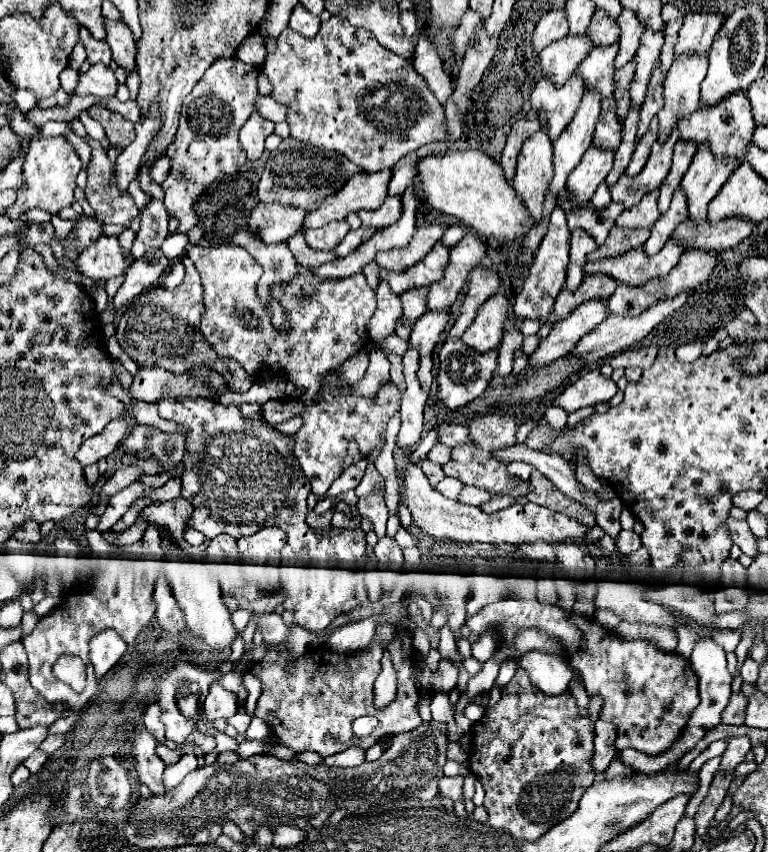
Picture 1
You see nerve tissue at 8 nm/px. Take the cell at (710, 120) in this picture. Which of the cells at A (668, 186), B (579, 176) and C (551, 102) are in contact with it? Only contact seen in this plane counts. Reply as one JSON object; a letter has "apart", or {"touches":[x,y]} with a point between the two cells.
{"A":{"touches":[689,141]},"B":"apart","C":"apart"}

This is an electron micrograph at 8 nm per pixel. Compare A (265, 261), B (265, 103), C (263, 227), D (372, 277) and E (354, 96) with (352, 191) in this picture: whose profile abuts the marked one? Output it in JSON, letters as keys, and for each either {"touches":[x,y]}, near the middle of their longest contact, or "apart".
{"A":"apart","B":"apart","C":{"touches":[303,221]},"D":"apart","E":{"touches":[377,170]}}

